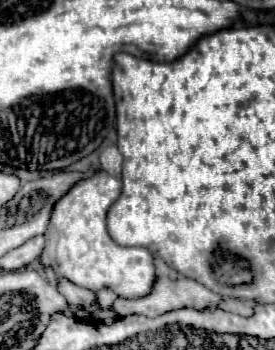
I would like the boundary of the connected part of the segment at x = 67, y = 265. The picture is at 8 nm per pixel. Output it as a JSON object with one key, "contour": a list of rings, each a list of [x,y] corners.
{"contour":[[[98,172],[80,180],[60,202],[56,202],[48,230],[46,248],[42,252],[42,264],[52,266],[62,278],[88,288],[110,288],[120,298],[142,298],[150,294],[154,286],[154,258],[146,248],[118,246],[106,230],[108,208],[118,200],[122,192],[122,180]]]}

